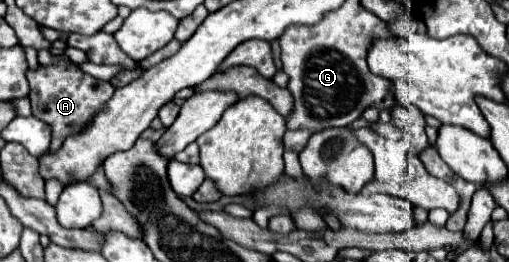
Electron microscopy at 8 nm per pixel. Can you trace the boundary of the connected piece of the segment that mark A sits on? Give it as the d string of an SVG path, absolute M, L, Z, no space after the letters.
M59 61L53 65L40 65L39 69L29 69L27 81L31 87L29 99L31 99L33 115L45 121L47 125L51 125L51 131L53 131L51 151L53 153L63 145L65 137L81 131L87 125L87 121L91 121L97 115L97 111L111 99L115 91L115 87L109 81L99 81L83 73L71 61Z

